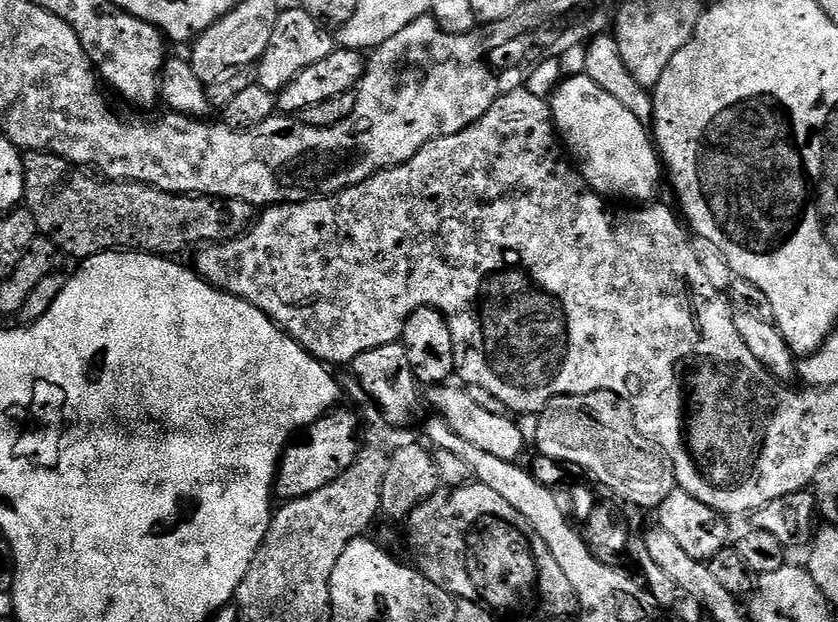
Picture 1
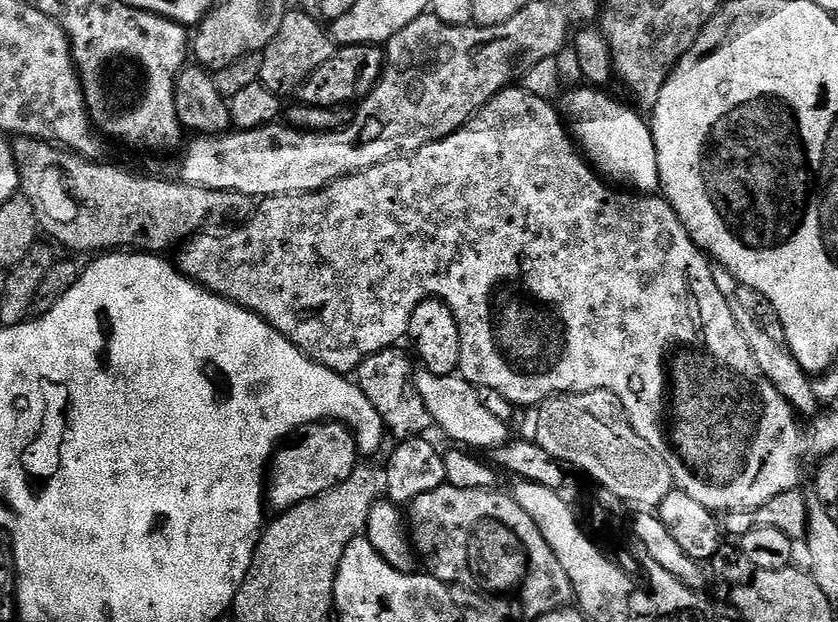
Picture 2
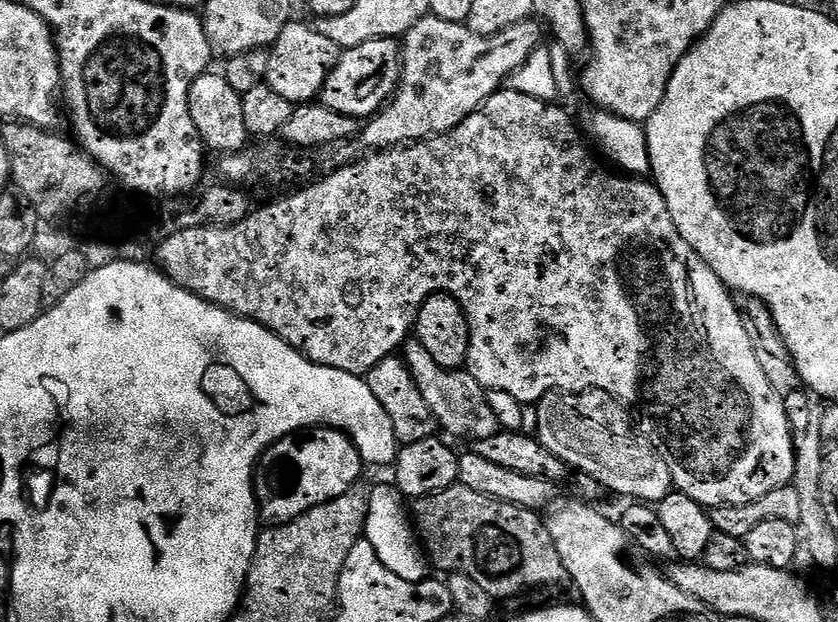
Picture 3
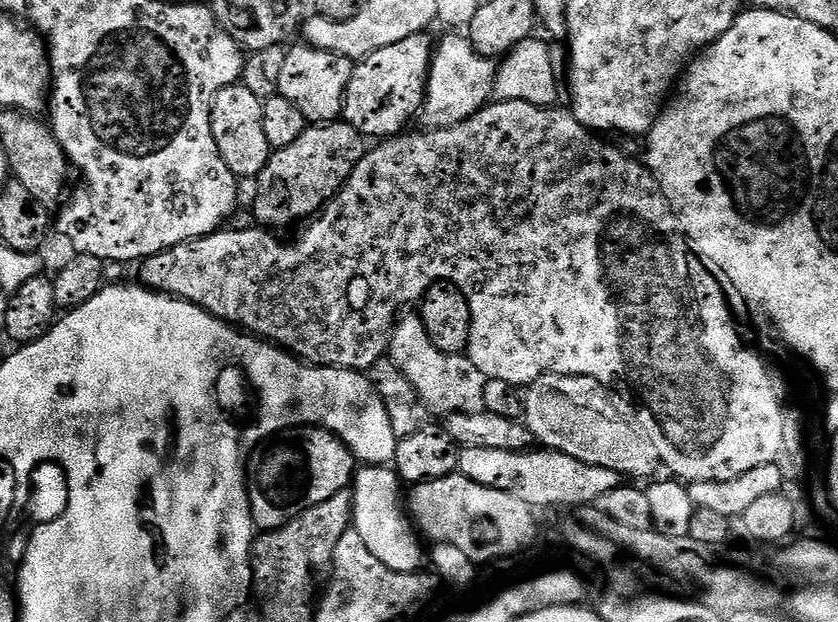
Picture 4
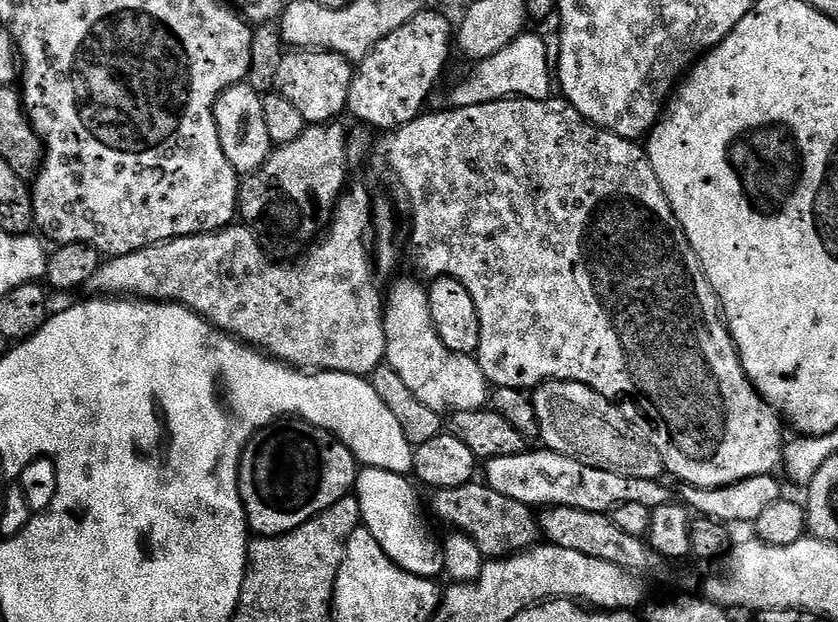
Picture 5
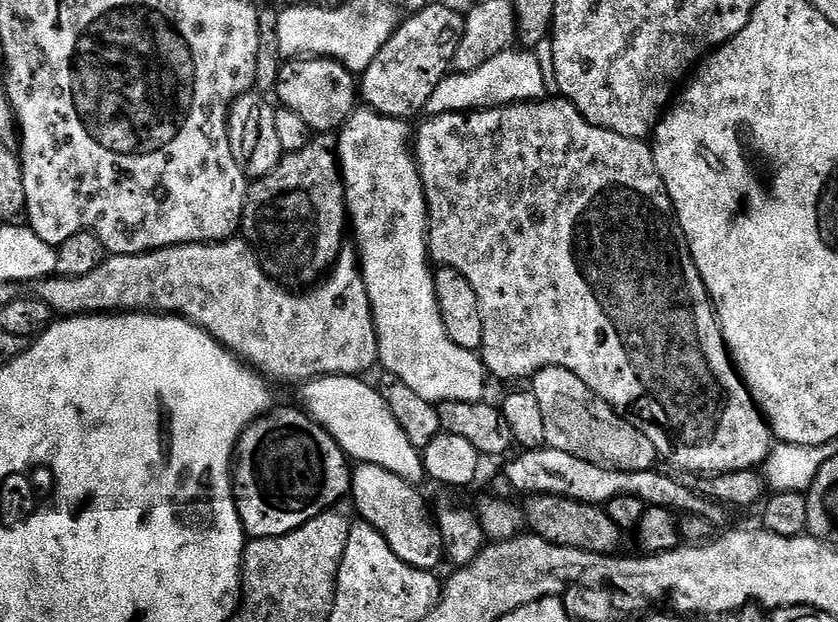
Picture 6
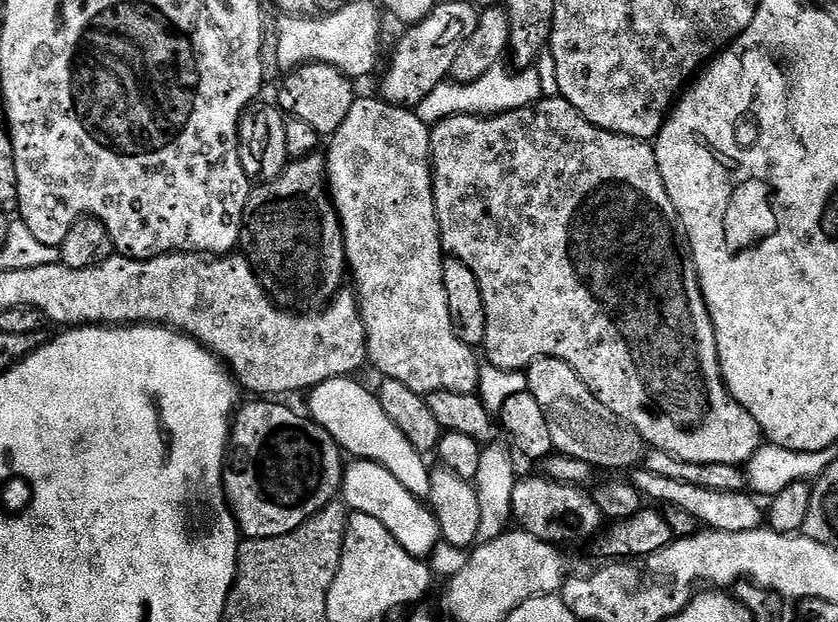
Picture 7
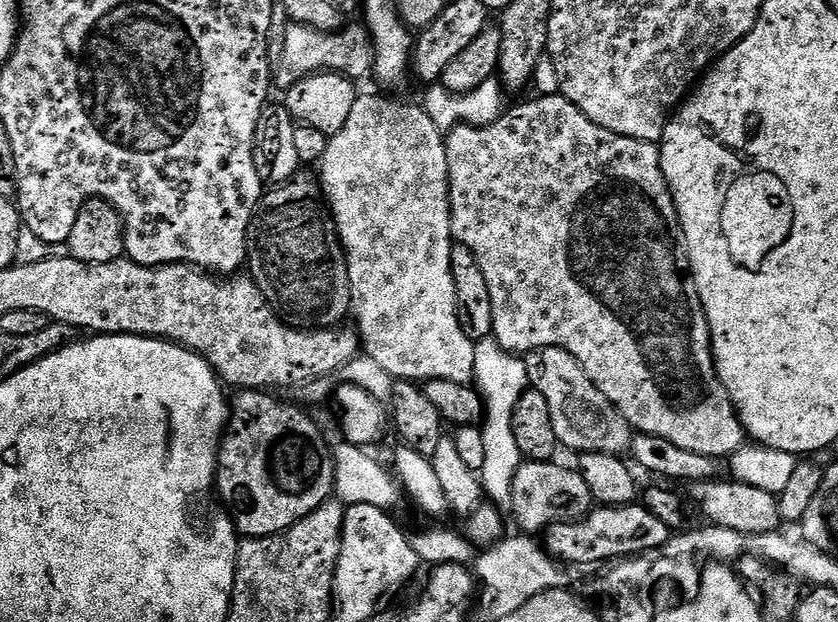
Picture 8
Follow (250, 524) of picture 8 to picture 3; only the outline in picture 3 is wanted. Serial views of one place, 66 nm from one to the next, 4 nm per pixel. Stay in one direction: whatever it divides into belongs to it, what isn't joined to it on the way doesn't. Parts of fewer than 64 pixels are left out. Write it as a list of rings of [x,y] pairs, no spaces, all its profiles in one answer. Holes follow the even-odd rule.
[[[317,426],[284,436],[266,448],[256,463],[254,483],[259,519],[268,526],[288,524],[294,518],[306,514],[306,510],[314,506],[322,506],[357,487],[361,483],[360,471],[365,471],[365,468],[364,460],[360,456],[360,451],[354,446],[354,442],[337,428]]]

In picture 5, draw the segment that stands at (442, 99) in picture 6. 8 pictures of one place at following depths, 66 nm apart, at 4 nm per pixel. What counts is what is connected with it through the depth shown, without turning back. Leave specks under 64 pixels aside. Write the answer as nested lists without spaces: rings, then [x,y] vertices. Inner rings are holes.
[[[530,32],[521,33],[510,46],[479,61],[473,68],[469,76],[453,88],[449,103],[451,107],[465,108],[510,97],[529,100],[547,100],[551,97],[550,88],[553,88],[554,82],[550,80],[552,70],[550,60],[546,58],[546,46],[540,37]]]

